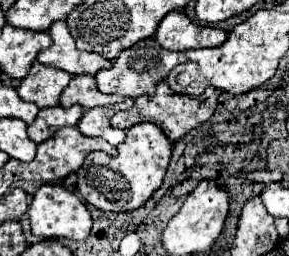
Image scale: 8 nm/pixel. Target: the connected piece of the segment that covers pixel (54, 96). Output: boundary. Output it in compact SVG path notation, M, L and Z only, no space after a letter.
M33 63L29 75L21 81L17 93L23 101L35 103L39 109L55 107L59 105L61 91L69 85L69 81L69 73L41 63Z

